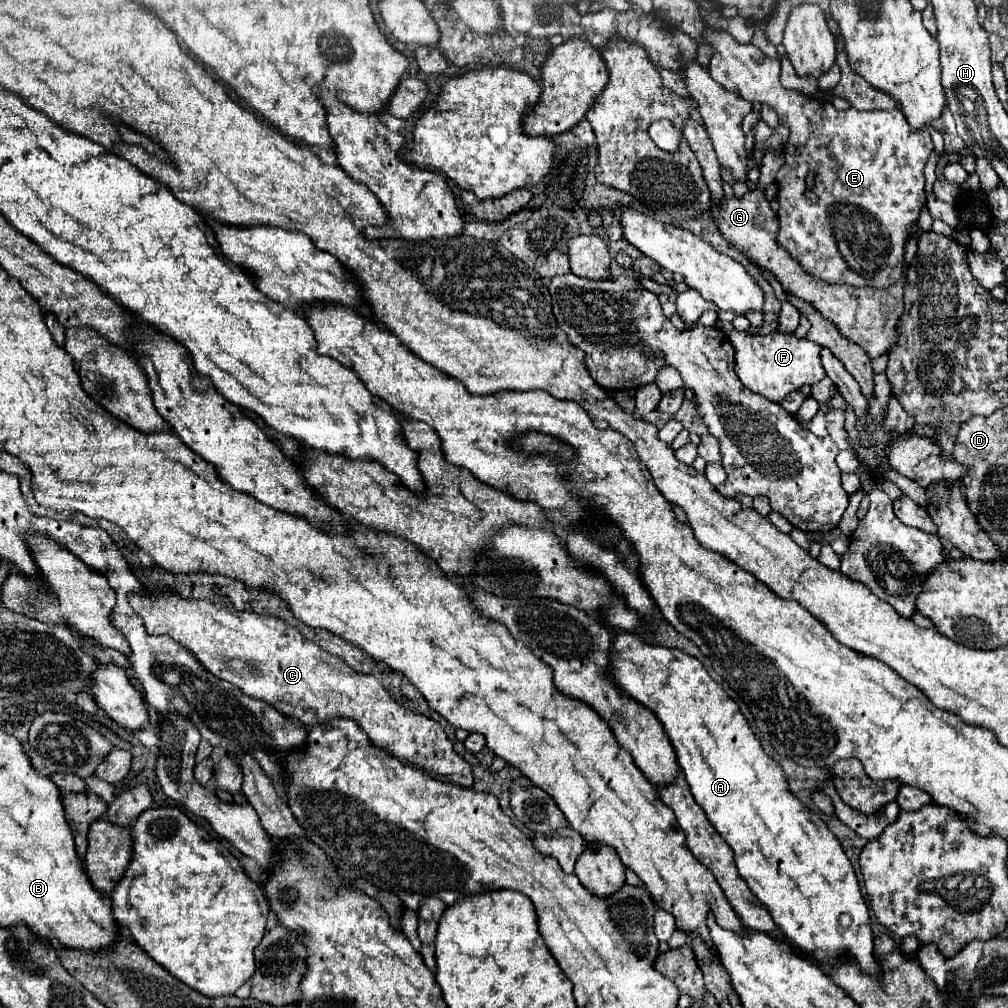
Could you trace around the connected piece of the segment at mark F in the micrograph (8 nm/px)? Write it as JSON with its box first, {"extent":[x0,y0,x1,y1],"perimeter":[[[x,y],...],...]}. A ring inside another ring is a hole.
{"extent":[729,331,825,403],"perimeter":[[[731,331],[729,341],[735,347],[735,373],[741,383],[757,395],[767,397],[773,403],[781,403],[789,393],[799,391],[803,385],[813,385],[825,377],[821,367],[821,347],[809,339],[797,339],[787,333],[769,333],[765,337],[749,331]]]}

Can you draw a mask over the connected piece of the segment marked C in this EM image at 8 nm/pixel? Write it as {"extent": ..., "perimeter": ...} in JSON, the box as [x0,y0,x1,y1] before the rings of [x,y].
{"extent":[139,593,473,787],"perimeter":[[[177,593],[141,597],[139,615],[147,633],[169,635],[191,651],[211,675],[229,681],[253,699],[269,703],[283,715],[289,713],[307,727],[331,717],[353,719],[375,745],[385,745],[402,763],[423,769],[437,779],[449,779],[463,787],[473,785],[471,765],[453,751],[453,743],[437,721],[407,711],[385,691],[375,675],[353,671],[341,657],[307,641],[283,619],[233,611],[211,601],[183,599]]]}

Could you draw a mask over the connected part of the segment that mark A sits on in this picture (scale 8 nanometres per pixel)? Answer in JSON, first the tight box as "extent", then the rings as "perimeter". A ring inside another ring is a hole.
{"extent":[605,633,881,975],"perimeter":[[[619,633],[609,647],[609,665],[605,677],[609,677],[615,687],[619,687],[621,695],[635,699],[653,711],[655,717],[663,723],[665,733],[675,747],[677,761],[685,773],[685,781],[691,787],[695,803],[705,811],[709,823],[733,849],[739,873],[753,889],[757,899],[769,909],[773,921],[785,933],[785,937],[821,961],[837,963],[837,959],[843,955],[853,955],[861,971],[869,971],[869,975],[881,975],[881,967],[873,959],[873,931],[869,909],[861,897],[857,877],[845,851],[841,849],[837,837],[827,829],[827,825],[789,791],[781,765],[763,751],[737,703],[721,689],[721,685],[709,677],[705,667],[695,657],[685,655],[679,649],[649,645],[633,633]],[[841,913],[849,913],[853,919],[847,929],[843,929],[837,921]]]}

